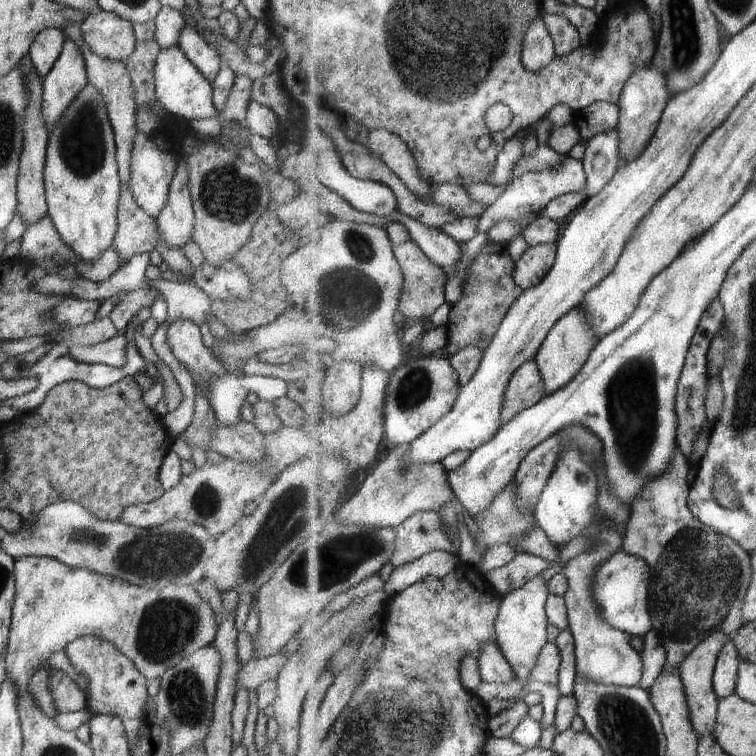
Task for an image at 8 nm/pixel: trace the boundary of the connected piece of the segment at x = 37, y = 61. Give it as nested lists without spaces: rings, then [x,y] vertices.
[[[47,28],[40,32],[31,44],[29,56],[40,77],[45,77],[52,70],[56,59],[62,52],[64,40],[65,33],[63,31]]]

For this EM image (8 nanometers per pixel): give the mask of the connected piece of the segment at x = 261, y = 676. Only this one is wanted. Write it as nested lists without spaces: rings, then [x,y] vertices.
[[[291,648],[281,650],[276,656],[270,658],[252,659],[246,666],[240,666],[236,678],[236,690],[256,690],[266,680],[274,680],[282,670],[290,655]]]

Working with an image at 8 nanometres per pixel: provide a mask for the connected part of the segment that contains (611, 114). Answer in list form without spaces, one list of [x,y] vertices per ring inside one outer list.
[[[600,101],[577,111],[574,122],[580,127],[583,138],[590,141],[598,134],[619,128],[621,112],[620,105]]]

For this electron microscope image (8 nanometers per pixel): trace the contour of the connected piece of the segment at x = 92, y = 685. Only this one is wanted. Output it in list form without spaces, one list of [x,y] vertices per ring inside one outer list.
[[[80,636],[76,640],[72,640],[65,648],[66,656],[70,660],[70,664],[76,668],[78,674],[82,674],[88,682],[88,711],[96,714],[114,714],[122,720],[124,724],[126,738],[129,742],[129,746],[132,746],[132,752],[134,752],[134,746],[136,746],[136,740],[138,740],[138,728],[142,724],[145,716],[144,708],[147,707],[147,702],[150,696],[146,691],[146,679],[138,669],[134,666],[134,663],[122,654],[118,652],[117,648],[114,648],[110,642],[106,642],[97,636]]]

